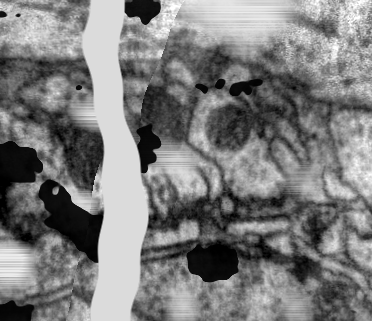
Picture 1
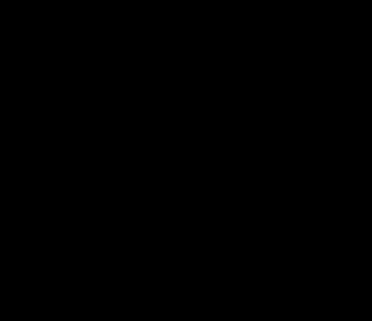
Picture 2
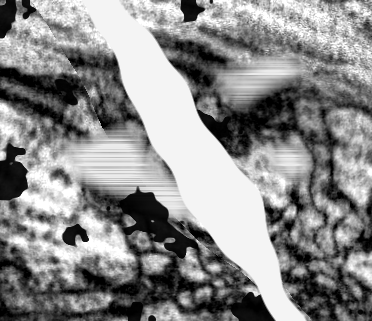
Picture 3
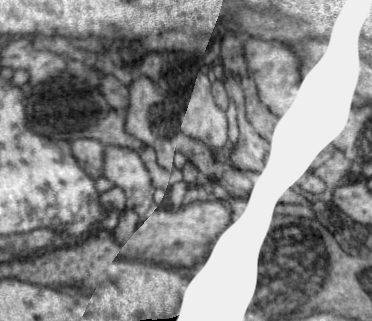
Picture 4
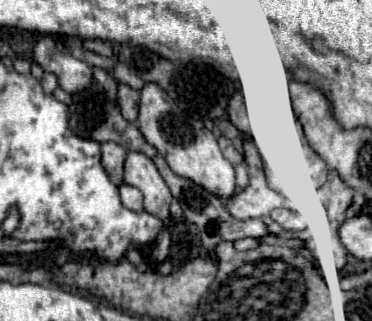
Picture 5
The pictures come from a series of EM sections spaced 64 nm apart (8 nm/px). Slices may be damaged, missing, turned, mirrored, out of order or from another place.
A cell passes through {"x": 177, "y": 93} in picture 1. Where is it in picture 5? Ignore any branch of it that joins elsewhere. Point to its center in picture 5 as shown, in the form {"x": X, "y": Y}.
{"x": 128, "y": 99}

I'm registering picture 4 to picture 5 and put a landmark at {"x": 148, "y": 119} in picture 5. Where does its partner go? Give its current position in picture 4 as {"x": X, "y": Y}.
{"x": 140, "y": 115}

